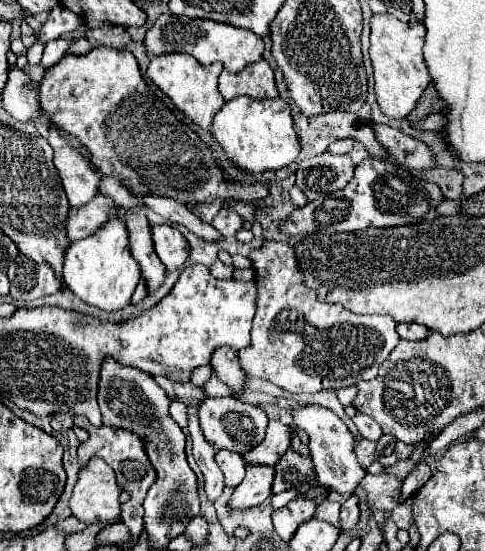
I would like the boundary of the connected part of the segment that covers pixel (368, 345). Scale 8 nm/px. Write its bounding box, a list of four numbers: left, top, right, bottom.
[239,241,399,393]

